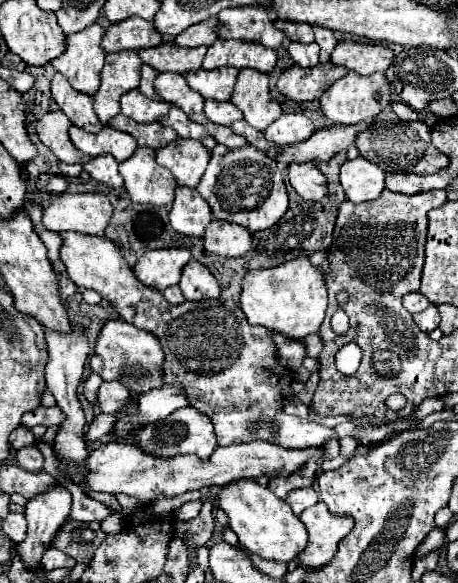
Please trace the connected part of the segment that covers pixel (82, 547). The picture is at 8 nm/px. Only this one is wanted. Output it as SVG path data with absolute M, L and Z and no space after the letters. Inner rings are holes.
M66 519L62 529L56 533L52 547L60 549L62 553L70 555L72 559L76 559L76 563L90 563L94 551L98 549L98 545L106 539L106 535L100 529L98 521L92 523L82 523L82 521L74 521L74 519Z

